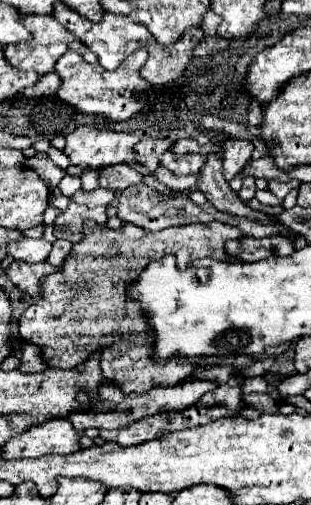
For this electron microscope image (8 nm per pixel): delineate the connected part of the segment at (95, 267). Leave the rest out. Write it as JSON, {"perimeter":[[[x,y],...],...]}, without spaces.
{"perimeter":[[[94,220],[84,222],[84,238],[72,248],[72,252],[66,256],[62,270],[46,276],[40,280],[40,302],[30,306],[18,320],[20,326],[20,336],[42,348],[42,360],[50,368],[76,368],[84,364],[92,354],[100,352],[100,366],[102,366],[102,376],[106,382],[112,386],[118,386],[122,394],[146,394],[152,388],[166,388],[166,386],[176,386],[180,384],[186,376],[192,374],[196,368],[192,360],[178,360],[166,362],[166,364],[156,364],[148,358],[150,348],[152,348],[152,336],[142,320],[140,306],[126,298],[124,288],[136,278],[144,266],[152,260],[160,260],[164,254],[176,254],[184,246],[192,246],[192,242],[210,242],[210,246],[222,246],[230,238],[238,238],[242,232],[236,228],[230,228],[222,222],[210,222],[210,224],[190,224],[190,226],[178,226],[178,228],[168,228],[162,232],[146,232],[134,224],[122,224],[118,230],[110,230],[106,226],[98,226]]]}

